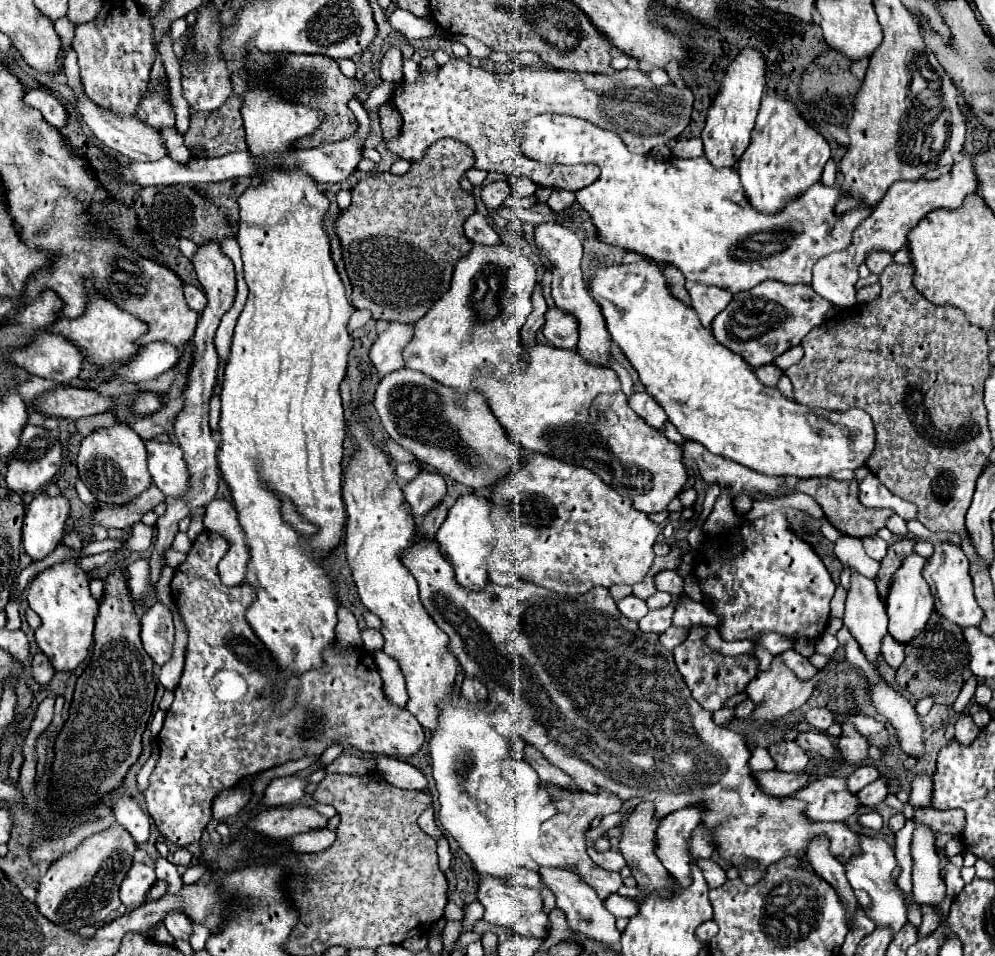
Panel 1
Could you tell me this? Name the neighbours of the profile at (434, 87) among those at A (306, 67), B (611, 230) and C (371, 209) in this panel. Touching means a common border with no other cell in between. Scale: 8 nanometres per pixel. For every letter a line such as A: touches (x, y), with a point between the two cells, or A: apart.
A: apart
B: touches (576, 117)
C: touches (454, 139)

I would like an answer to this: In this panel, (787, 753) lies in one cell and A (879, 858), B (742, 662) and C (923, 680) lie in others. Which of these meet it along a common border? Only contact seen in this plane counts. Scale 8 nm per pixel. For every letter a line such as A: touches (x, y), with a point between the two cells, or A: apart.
A: apart
B: apart
C: apart

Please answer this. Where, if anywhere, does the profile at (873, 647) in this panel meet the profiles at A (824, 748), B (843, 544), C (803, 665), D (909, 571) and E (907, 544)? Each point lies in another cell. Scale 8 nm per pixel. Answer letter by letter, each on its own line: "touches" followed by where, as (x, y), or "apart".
A: apart
B: touches (861, 574)
C: apart
D: touches (887, 615)
E: touches (877, 590)

